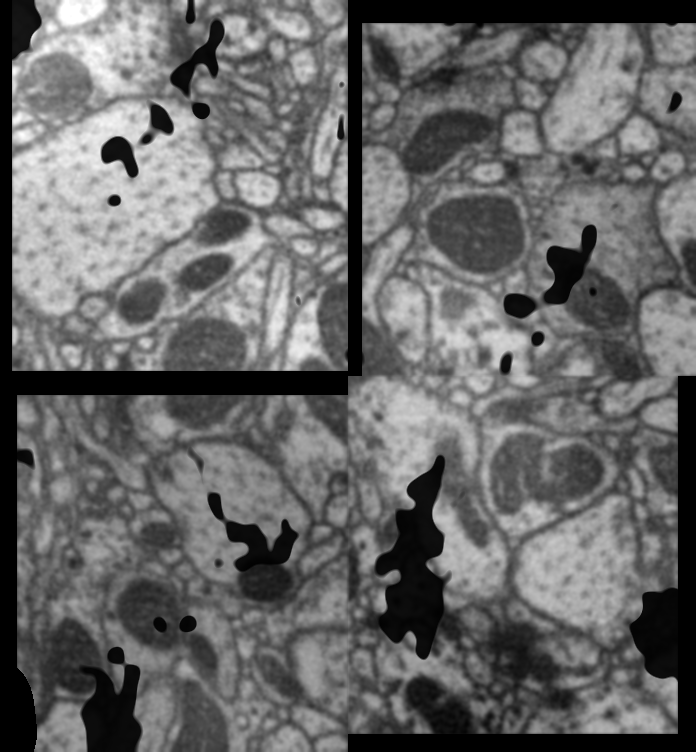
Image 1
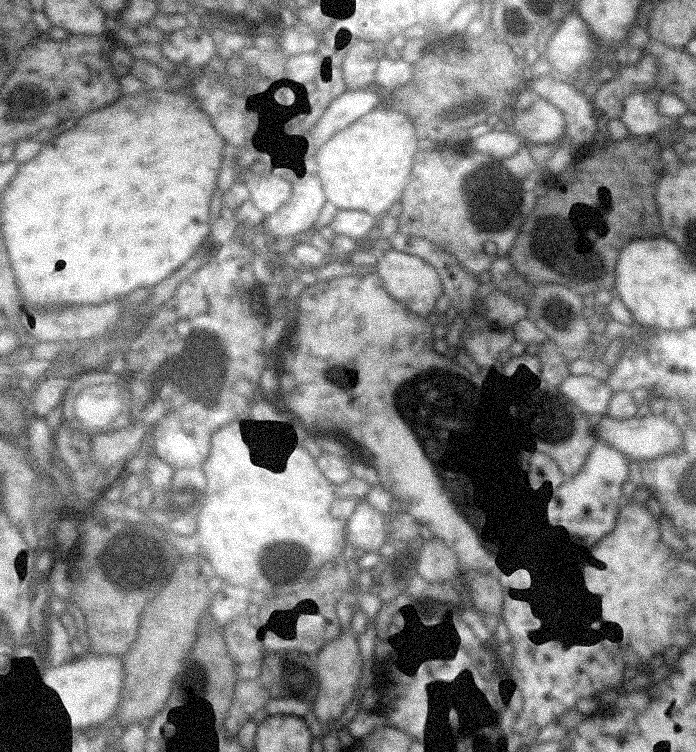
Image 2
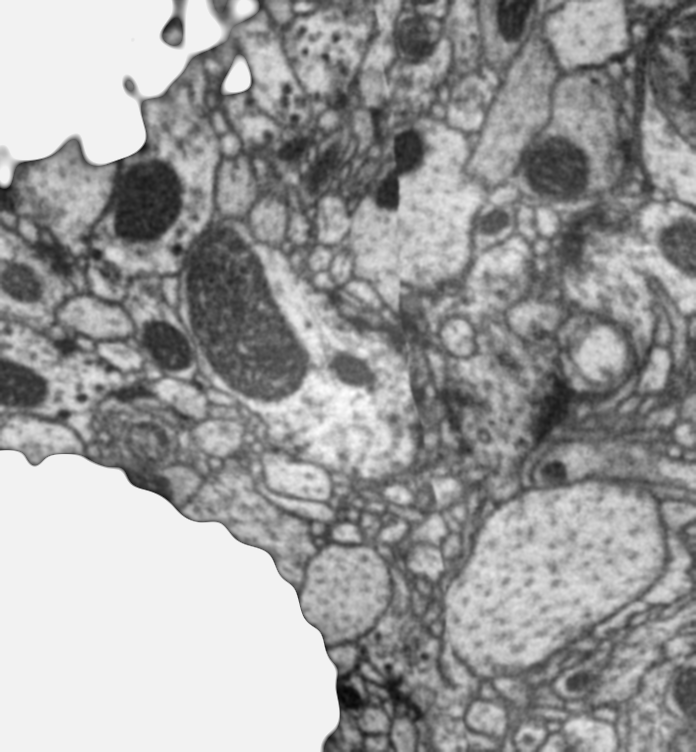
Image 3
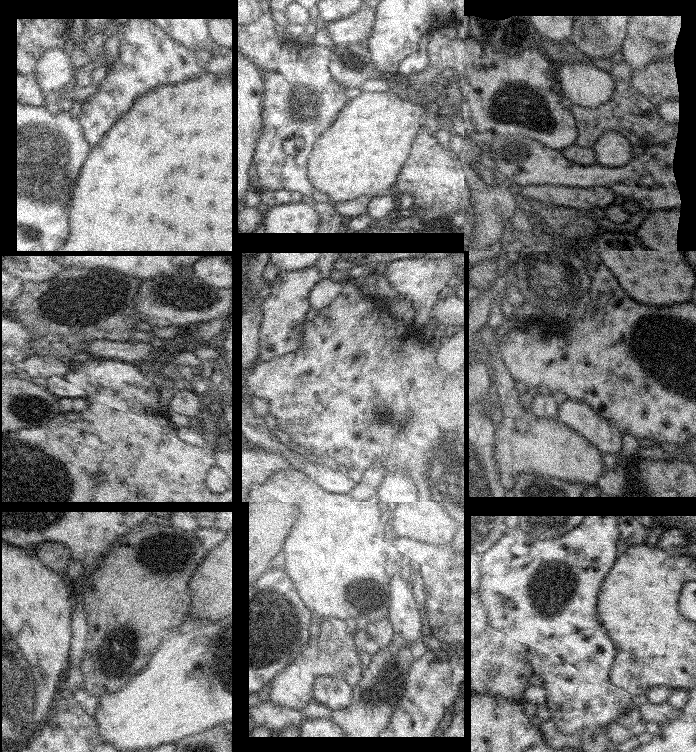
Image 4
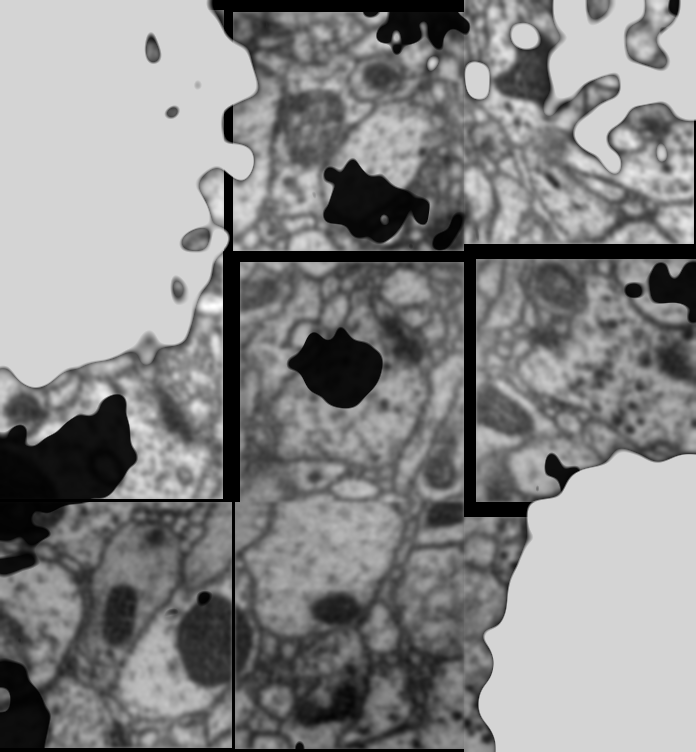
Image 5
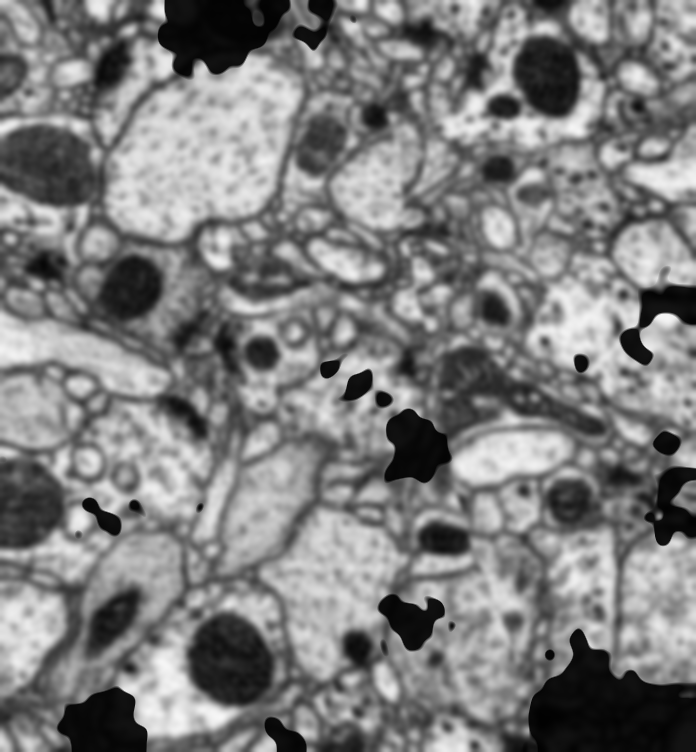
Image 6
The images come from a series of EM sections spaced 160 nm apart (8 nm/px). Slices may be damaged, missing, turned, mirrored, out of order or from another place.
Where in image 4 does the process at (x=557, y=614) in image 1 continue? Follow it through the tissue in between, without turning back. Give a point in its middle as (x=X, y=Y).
(x=658, y=647)

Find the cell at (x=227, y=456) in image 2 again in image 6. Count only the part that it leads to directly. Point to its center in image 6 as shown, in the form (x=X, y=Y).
(x=337, y=585)

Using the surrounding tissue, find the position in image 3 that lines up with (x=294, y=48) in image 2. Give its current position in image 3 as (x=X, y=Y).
(x=391, y=740)

